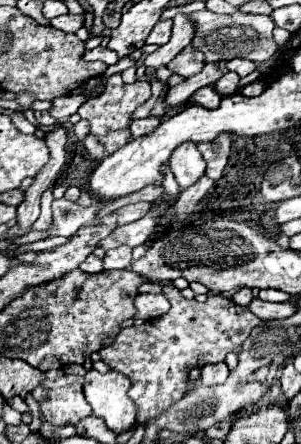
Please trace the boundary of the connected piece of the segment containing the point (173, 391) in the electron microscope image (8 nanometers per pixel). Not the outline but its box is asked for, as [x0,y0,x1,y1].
[98,287,260,423]

